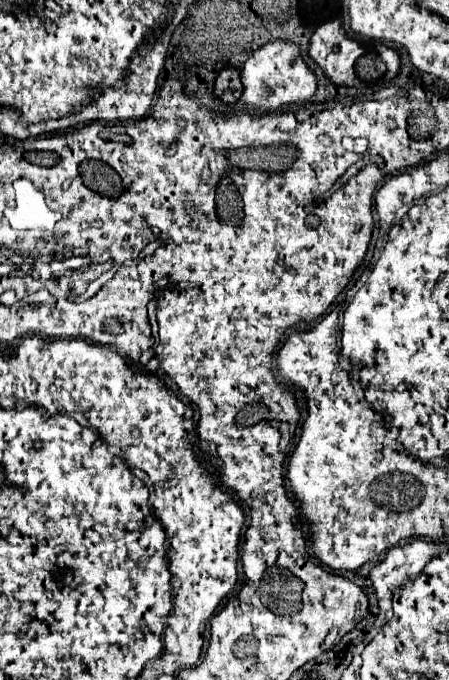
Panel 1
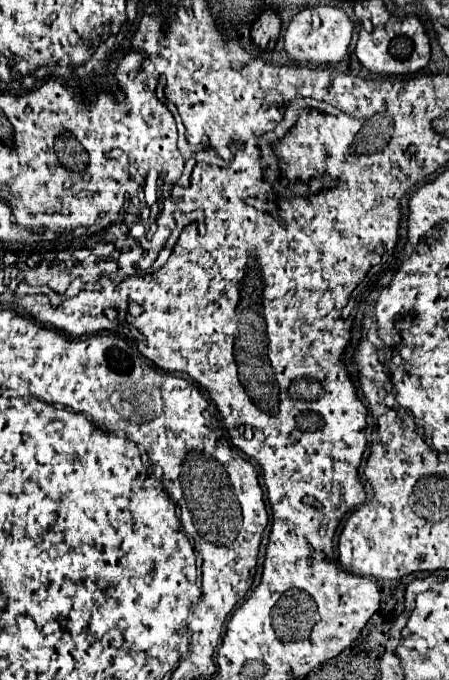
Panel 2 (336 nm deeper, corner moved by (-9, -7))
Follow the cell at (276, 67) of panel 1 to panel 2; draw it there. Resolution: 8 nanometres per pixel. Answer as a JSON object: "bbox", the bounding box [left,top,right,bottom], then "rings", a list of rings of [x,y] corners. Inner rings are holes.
{"bbox":[285,5,353,63],"rings":[[[313,5],[299,11],[285,33],[285,51],[289,57],[297,61],[313,61],[313,63],[337,63],[345,57],[347,47],[353,37],[353,23],[345,15],[345,11],[331,5]]]}

